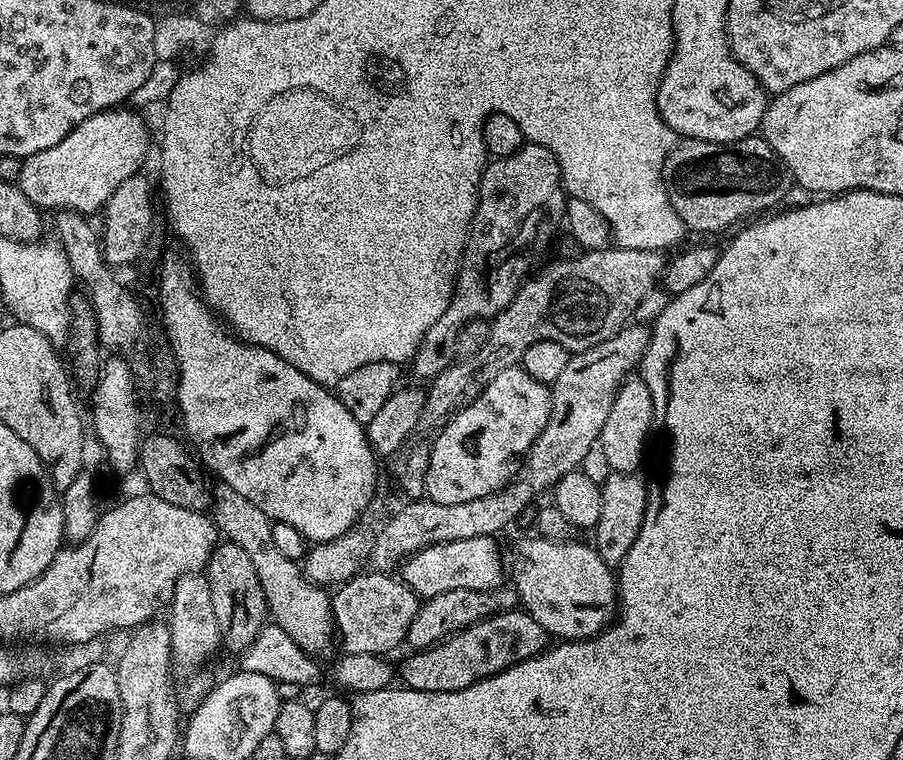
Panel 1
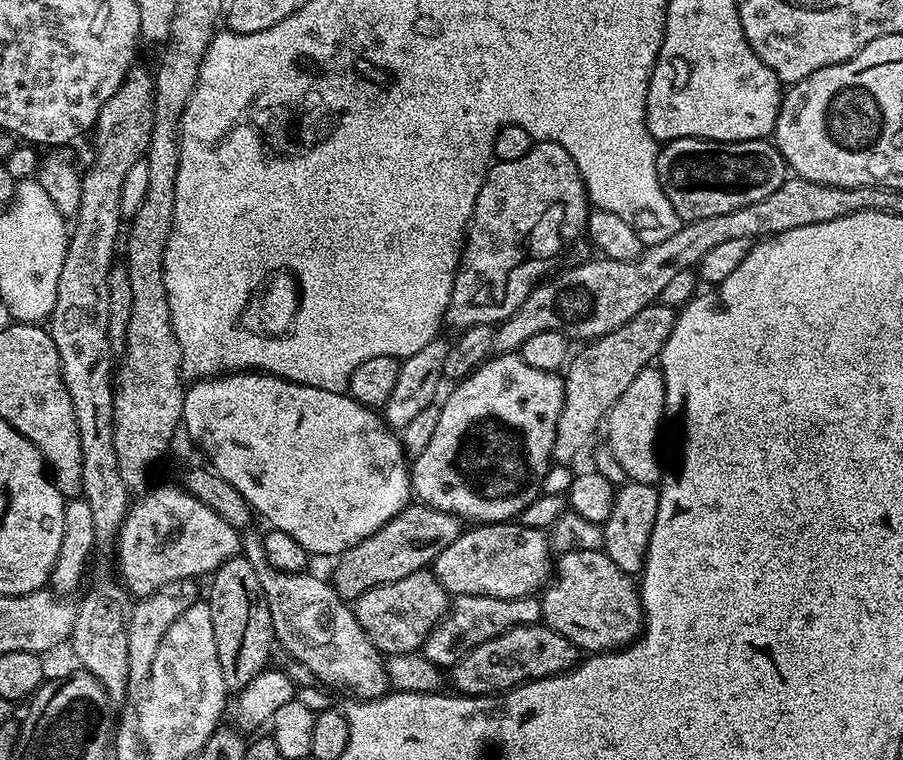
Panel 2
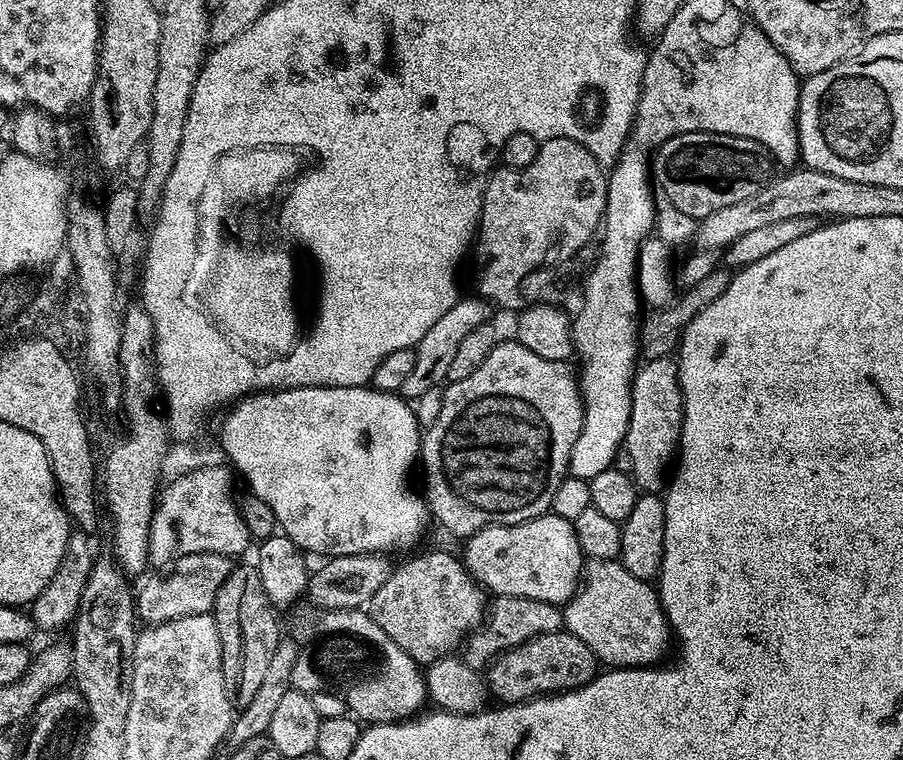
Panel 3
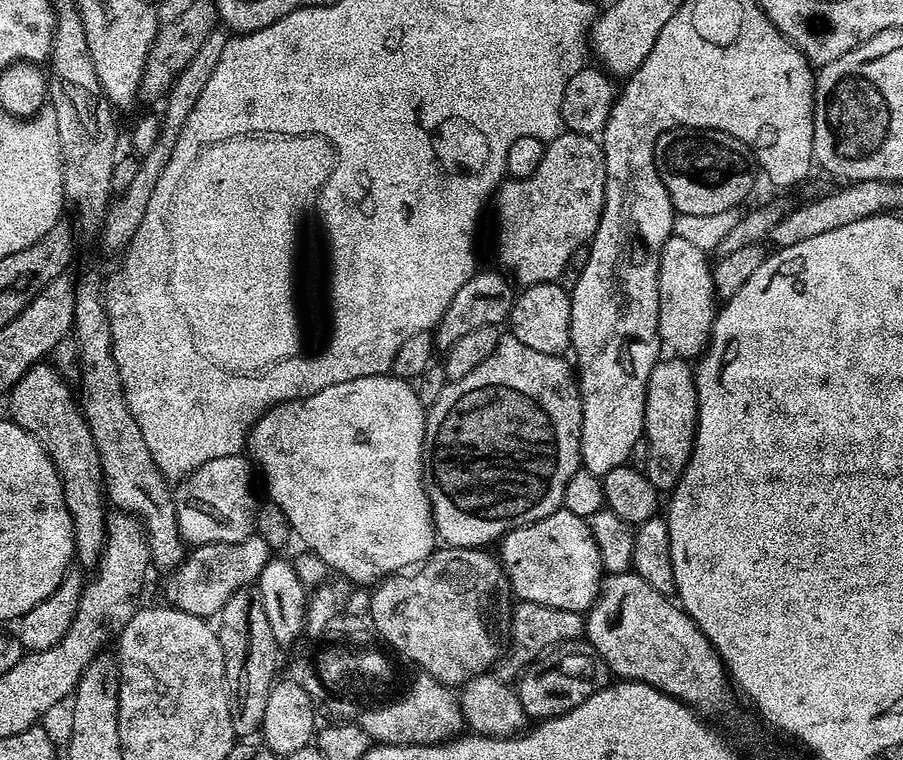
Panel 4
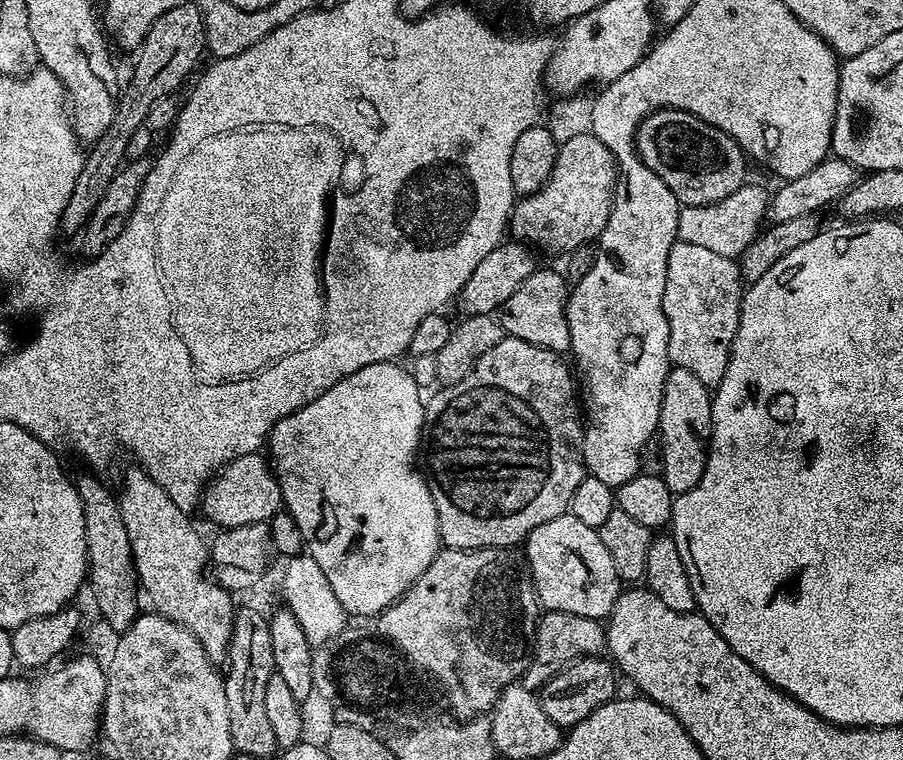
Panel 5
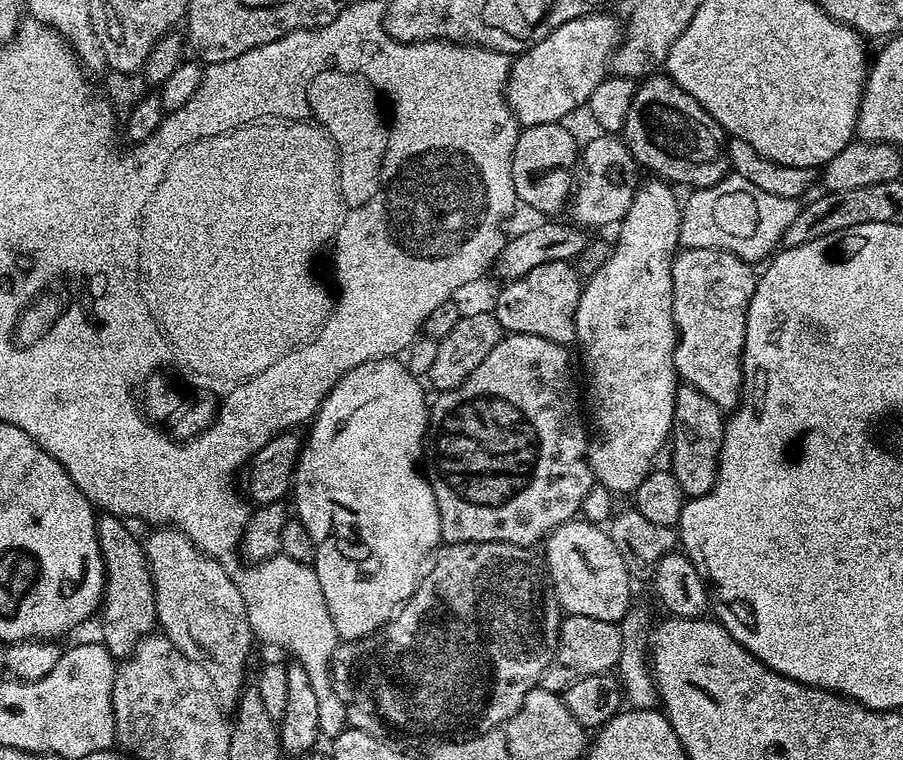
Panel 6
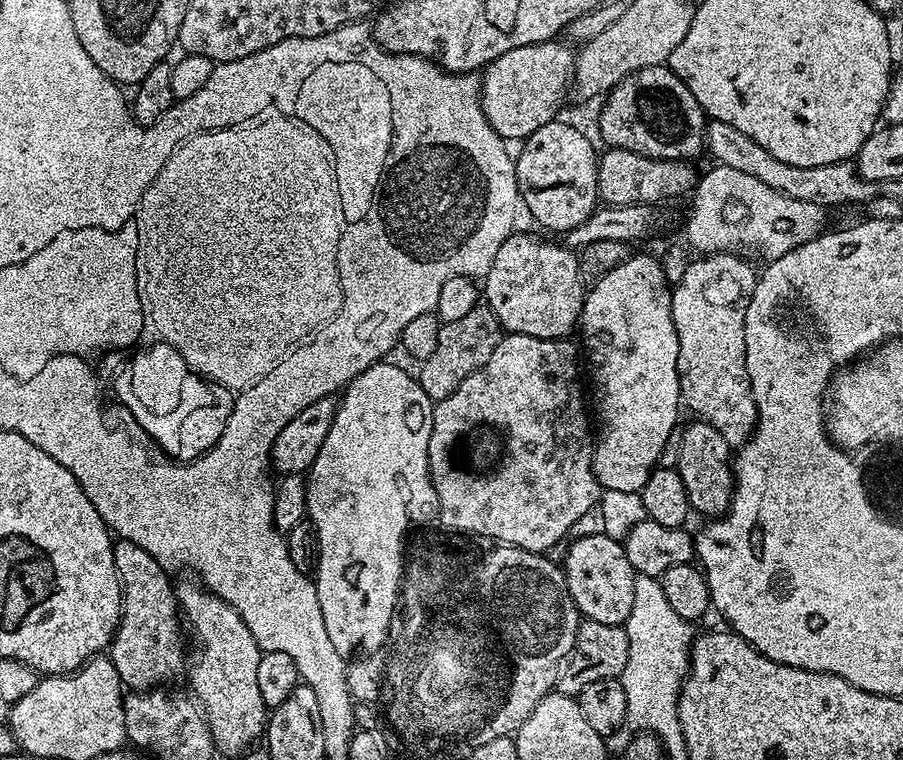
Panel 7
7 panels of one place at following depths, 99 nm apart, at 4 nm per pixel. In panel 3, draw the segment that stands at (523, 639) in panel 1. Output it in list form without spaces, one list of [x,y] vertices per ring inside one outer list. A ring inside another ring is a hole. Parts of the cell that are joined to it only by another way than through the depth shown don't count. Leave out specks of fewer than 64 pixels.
[[[561,630],[554,634],[542,634],[538,638],[528,640],[522,646],[510,648],[497,656],[487,669],[486,687],[493,697],[497,696],[500,699],[501,705],[521,704],[523,700],[581,688],[591,682],[596,675],[598,675],[598,661],[590,646],[586,646],[586,642],[582,642],[582,638],[578,638],[574,633]]]

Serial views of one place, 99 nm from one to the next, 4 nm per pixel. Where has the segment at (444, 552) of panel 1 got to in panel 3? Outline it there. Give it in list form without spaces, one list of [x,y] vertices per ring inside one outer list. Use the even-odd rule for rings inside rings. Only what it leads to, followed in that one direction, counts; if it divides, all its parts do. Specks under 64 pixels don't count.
[[[549,510],[521,524],[492,524],[467,537],[465,544],[468,545],[462,551],[462,559],[468,573],[481,588],[496,596],[538,598],[538,602],[567,604],[582,583],[586,557],[578,546],[572,520],[554,513]]]

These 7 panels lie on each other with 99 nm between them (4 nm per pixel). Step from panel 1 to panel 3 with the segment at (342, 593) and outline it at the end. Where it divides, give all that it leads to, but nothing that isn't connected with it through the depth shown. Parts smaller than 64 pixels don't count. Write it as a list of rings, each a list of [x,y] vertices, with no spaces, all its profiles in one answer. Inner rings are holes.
[[[424,552],[413,560],[408,560],[404,565],[393,567],[390,578],[382,582],[382,590],[374,594],[370,605],[370,615],[382,630],[410,658],[414,658],[417,664],[427,666],[439,660],[441,656],[447,656],[453,650],[463,645],[468,633],[475,632],[480,627],[486,615],[485,589],[477,584],[476,580],[468,573],[464,561],[459,555],[451,556],[448,552]]]

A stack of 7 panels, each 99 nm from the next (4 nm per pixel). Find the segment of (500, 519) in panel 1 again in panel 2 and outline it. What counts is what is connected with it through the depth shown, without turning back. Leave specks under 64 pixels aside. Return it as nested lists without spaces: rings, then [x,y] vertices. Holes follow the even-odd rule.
[[[659,302],[647,304],[630,318],[630,322],[591,341],[581,356],[571,357],[562,376],[564,409],[556,422],[554,460],[557,465],[571,465],[571,460],[595,438],[596,431],[599,428],[601,431],[614,402],[625,392],[626,386],[634,382],[634,374],[649,367],[659,357],[666,338],[670,338],[670,330],[676,329],[676,313],[677,309]],[[423,502],[409,503],[390,522],[386,522],[370,538],[362,538],[358,546],[335,557],[330,583],[345,602],[355,602],[366,590],[379,584],[393,584],[406,574],[425,571],[450,542],[462,531],[462,521],[453,512],[431,508]]]

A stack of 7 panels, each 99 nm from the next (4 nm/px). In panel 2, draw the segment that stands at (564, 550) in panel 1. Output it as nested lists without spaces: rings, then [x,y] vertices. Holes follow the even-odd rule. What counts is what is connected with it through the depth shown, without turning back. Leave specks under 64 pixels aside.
[[[603,550],[563,553],[555,561],[554,579],[543,589],[540,605],[543,623],[588,654],[619,650],[644,631],[637,581],[618,570]]]

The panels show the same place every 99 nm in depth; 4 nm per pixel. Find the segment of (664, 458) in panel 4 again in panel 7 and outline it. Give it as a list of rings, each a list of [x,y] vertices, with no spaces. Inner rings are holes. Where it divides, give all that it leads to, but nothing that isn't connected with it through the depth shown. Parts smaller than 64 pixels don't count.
[[[693,419],[693,424],[683,425],[680,432],[680,452],[677,454],[676,473],[686,486],[688,502],[693,513],[701,512],[704,518],[719,518],[728,511],[728,501],[734,487],[734,468],[730,463],[730,449],[726,438],[718,434],[713,424]]]

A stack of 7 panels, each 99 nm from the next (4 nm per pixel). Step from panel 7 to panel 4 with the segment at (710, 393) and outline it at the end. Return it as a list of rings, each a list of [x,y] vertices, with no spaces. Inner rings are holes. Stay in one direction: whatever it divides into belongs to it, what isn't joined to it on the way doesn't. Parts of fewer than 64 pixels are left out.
[[[672,235],[662,246],[660,261],[658,262],[658,326],[663,347],[669,353],[680,358],[696,358],[708,347],[708,337],[712,335],[712,323],[716,320],[718,311],[718,297],[714,278],[713,265],[708,264],[709,257],[698,246],[686,242],[686,238]]]

